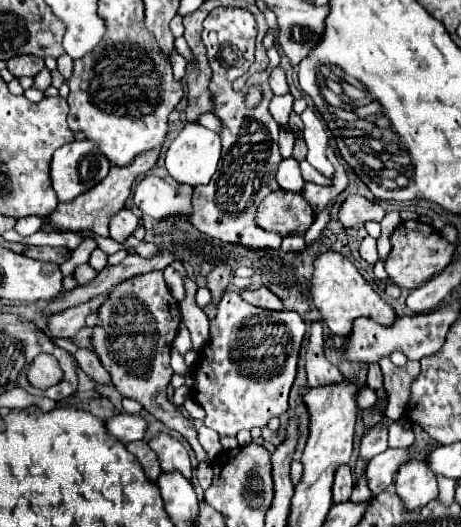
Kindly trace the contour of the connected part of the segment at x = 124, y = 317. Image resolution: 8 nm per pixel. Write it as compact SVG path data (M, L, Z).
M159 270L133 276L109 292L109 300L99 308L99 324L93 328L93 346L105 370L111 374L121 396L137 400L149 414L161 420L167 428L177 430L193 448L199 462L205 460L205 450L197 440L193 420L181 416L177 408L167 400L167 384L173 376L169 366L171 342L179 330L179 302L171 296L163 274Z

